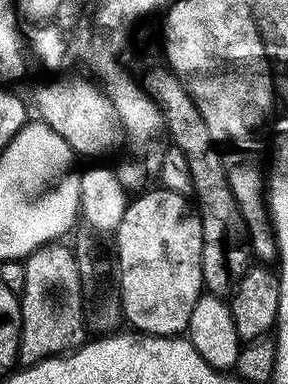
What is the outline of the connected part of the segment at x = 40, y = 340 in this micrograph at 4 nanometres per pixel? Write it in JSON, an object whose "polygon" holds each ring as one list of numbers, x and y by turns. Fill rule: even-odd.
{"polygon":[[64,242,47,243,34,250,23,261,24,290,20,297,20,346,18,349,25,361,46,360,49,356,58,356,75,349,85,339,84,299,78,278,78,266,73,249]]}

